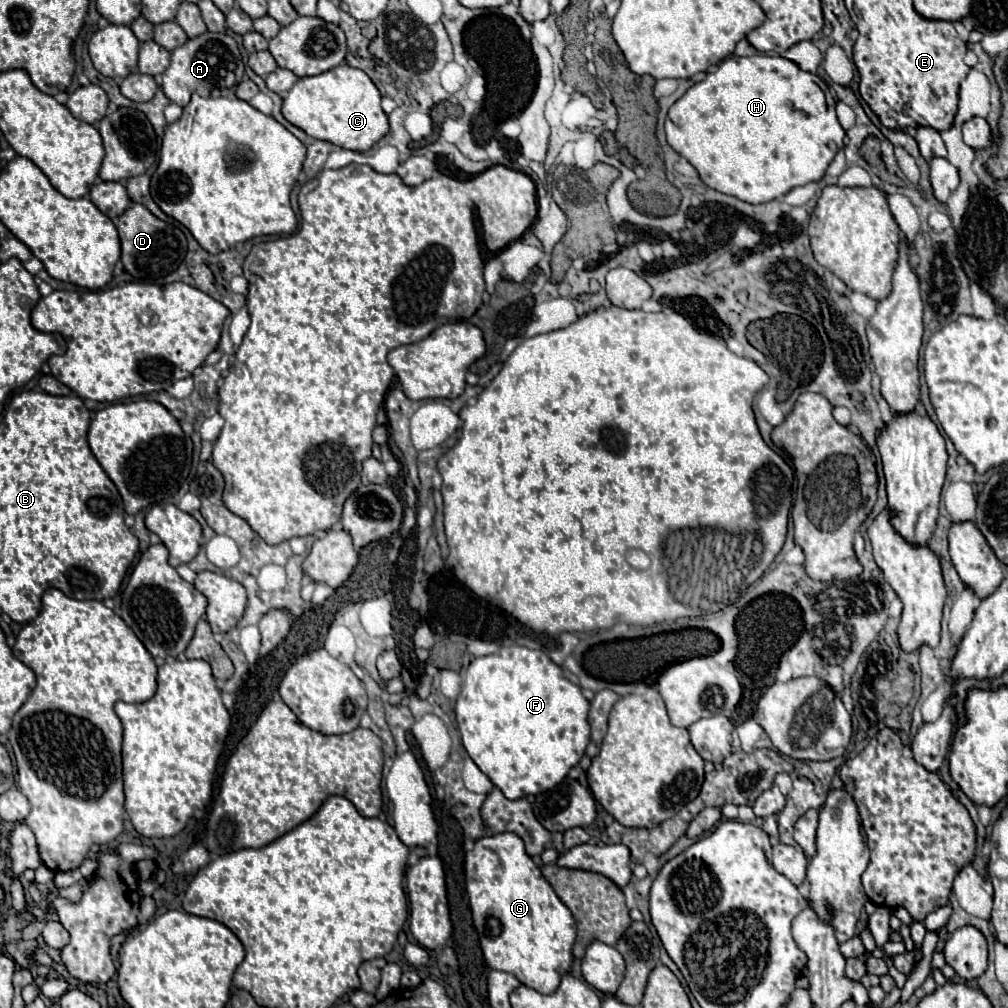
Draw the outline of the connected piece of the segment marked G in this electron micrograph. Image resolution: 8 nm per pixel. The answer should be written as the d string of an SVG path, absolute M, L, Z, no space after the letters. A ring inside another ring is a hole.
M512 832L482 836L476 840L474 850L466 854L464 860L466 874L466 892L472 910L472 922L480 936L480 948L484 960L490 968L514 974L524 986L534 988L542 994L554 992L558 980L572 966L572 944L576 938L576 922L572 912L560 902L548 880L542 876L540 868L526 854L522 838Z

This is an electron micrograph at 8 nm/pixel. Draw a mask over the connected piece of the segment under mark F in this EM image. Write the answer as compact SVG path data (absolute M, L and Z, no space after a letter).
M496 640L490 648L494 648L490 656L464 657L462 668L468 666L468 670L462 692L456 700L456 720L462 744L474 764L496 788L502 790L508 800L548 792L566 778L572 766L580 762L590 742L588 700L576 684L564 678L562 668L556 666L544 652L519 644L500 644Z

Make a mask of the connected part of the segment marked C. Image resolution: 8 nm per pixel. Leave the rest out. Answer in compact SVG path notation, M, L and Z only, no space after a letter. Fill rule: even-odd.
M340 64L318 76L298 78L284 98L282 116L308 136L354 152L370 150L388 132L388 118L380 108L378 88L362 70L348 64Z

